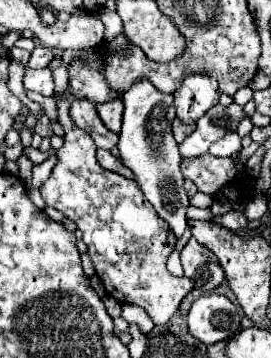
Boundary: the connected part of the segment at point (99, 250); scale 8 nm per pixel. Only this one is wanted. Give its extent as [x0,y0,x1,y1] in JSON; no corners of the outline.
[40,33,194,325]

